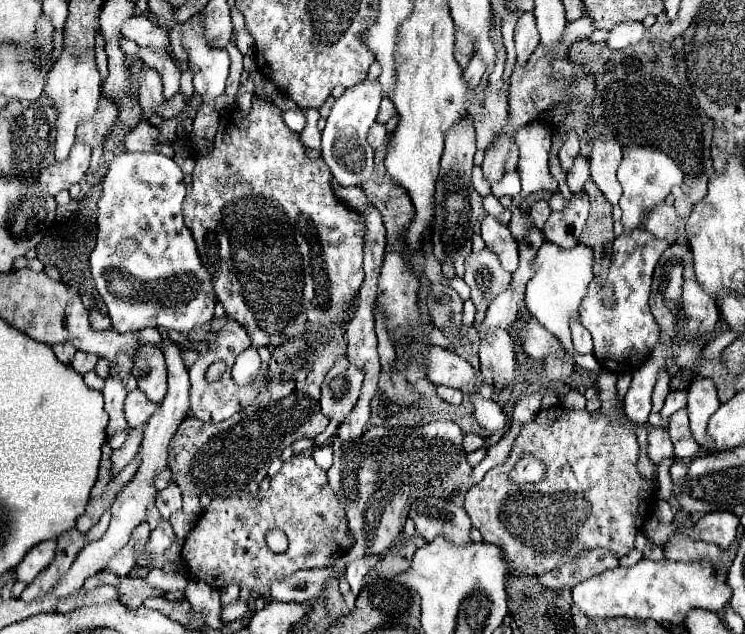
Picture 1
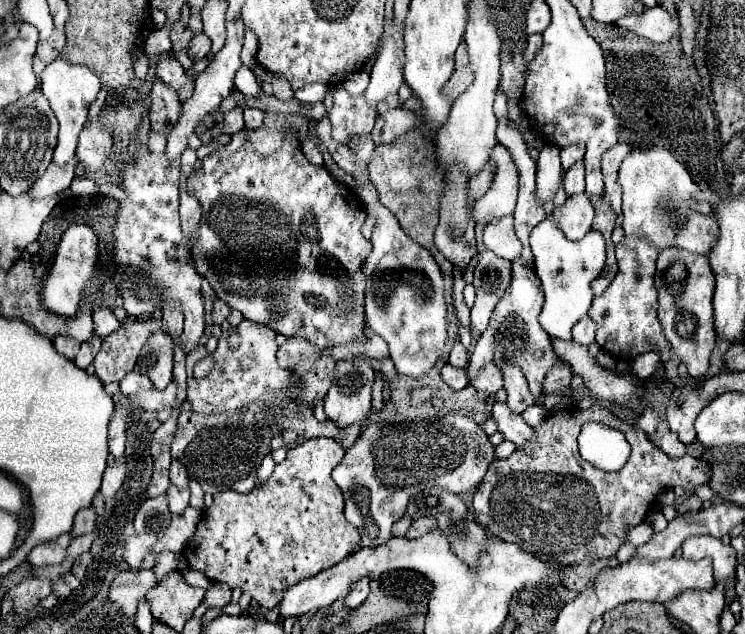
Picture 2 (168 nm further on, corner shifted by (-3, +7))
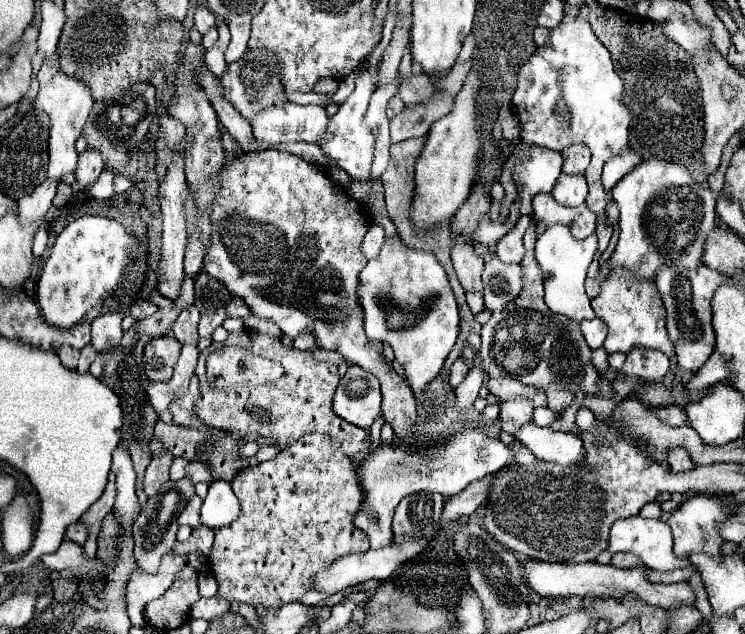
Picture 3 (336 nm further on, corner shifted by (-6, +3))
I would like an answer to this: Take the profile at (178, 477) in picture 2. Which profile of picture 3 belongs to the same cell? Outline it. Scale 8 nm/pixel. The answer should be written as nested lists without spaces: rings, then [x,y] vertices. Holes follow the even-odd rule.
[[[189,462],[189,466],[187,466],[187,478],[191,478],[191,482],[193,484],[197,484],[197,482],[207,482],[207,484],[211,484],[215,478],[213,478],[213,474],[211,474],[211,468],[209,468],[209,464],[205,464],[205,462]]]

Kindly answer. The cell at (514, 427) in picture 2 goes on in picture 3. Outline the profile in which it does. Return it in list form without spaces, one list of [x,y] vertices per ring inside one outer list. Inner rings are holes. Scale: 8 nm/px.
[[[525,424],[513,434],[521,444],[525,444],[539,460],[555,462],[559,466],[583,464],[585,450],[583,442],[575,434],[555,432],[549,426],[541,428],[537,424]]]

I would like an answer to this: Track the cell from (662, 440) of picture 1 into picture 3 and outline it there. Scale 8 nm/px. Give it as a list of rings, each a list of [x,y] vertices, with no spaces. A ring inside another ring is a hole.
[[[673,448],[667,454],[667,460],[669,460],[669,466],[673,472],[689,472],[693,468],[693,462],[687,456],[687,452],[683,452],[683,448]]]

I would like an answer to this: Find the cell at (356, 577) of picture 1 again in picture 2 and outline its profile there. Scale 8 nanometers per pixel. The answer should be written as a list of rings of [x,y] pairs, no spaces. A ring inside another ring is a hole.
[[[360,578],[358,582],[352,584],[352,590],[350,590],[350,594],[346,596],[346,602],[344,602],[348,608],[356,608],[368,596],[368,582],[370,582],[368,578]]]

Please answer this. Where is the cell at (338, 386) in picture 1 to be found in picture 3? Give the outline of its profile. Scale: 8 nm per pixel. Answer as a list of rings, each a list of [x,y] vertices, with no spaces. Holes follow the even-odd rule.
[[[349,366],[337,386],[333,410],[343,420],[369,430],[381,414],[379,380],[361,366]]]

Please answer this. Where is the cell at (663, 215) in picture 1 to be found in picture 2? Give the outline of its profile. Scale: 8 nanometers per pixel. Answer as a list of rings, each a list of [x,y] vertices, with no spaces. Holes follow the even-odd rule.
[[[690,212],[686,220],[678,224],[676,246],[686,248],[694,254],[708,254],[708,248],[712,248],[714,238],[716,238],[716,220],[712,220],[712,216]]]

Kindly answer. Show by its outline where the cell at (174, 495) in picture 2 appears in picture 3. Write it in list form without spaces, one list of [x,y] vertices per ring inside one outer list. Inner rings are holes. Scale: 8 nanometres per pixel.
[[[193,496],[193,498],[185,504],[185,508],[181,510],[177,522],[179,522],[179,524],[185,524],[185,526],[189,526],[189,528],[199,528],[199,526],[201,526],[201,520],[199,520],[201,502],[203,502],[203,500],[201,500],[199,496]]]

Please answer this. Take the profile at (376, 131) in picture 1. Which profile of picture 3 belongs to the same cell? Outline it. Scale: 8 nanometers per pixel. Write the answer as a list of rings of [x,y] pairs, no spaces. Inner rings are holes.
[[[435,92],[429,102],[405,108],[399,116],[391,120],[391,142],[397,144],[407,138],[425,136],[439,116],[445,116],[451,110],[453,96],[445,92]]]

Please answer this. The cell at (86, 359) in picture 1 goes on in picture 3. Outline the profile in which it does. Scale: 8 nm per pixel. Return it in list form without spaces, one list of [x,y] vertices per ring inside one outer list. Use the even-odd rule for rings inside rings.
[[[89,344],[89,346],[85,346],[85,348],[81,350],[81,358],[79,358],[77,372],[79,372],[79,374],[85,374],[85,372],[89,370],[89,364],[95,360],[95,356],[97,356],[97,350],[95,350],[95,348],[91,348],[91,344]]]

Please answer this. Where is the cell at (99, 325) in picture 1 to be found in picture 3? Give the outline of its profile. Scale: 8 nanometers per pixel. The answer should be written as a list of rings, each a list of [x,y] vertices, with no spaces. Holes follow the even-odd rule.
[[[113,312],[113,314],[103,314],[93,320],[93,330],[91,330],[91,346],[97,352],[109,350],[119,344],[123,330],[121,330],[121,320],[123,314]]]

